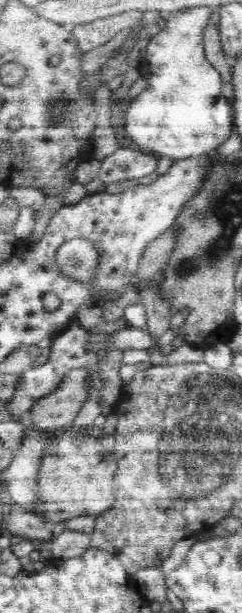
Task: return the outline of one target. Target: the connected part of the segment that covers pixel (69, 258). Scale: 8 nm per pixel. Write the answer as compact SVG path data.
M71 239L65 241L56 250L56 266L61 274L71 280L89 282L93 278L93 270L97 266L97 249L87 239Z

